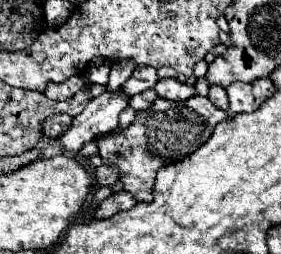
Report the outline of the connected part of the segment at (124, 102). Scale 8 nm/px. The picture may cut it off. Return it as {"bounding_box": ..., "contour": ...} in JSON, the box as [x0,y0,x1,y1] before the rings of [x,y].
{"bounding_box":[55,92,129,152],"contour":[[[105,92],[93,98],[87,108],[73,118],[71,128],[55,140],[57,146],[79,152],[81,146],[101,134],[109,134],[119,124],[119,114],[129,106],[129,96],[119,92]]]}

